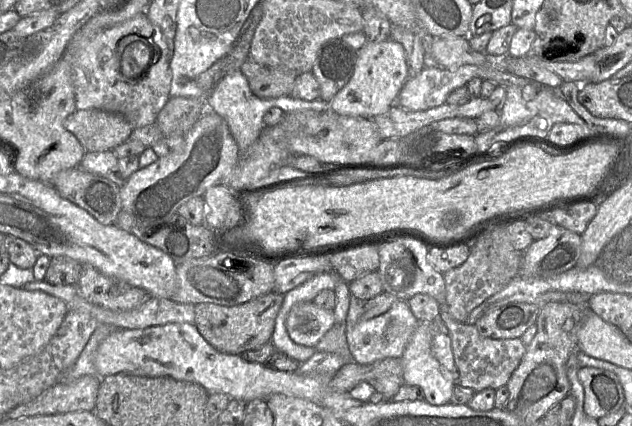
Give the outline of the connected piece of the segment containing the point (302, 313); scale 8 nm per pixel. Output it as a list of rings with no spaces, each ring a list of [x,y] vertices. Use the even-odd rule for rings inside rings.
[[[312,301],[295,304],[286,318],[286,330],[291,340],[306,347],[315,348],[334,324],[333,310],[321,308]]]

